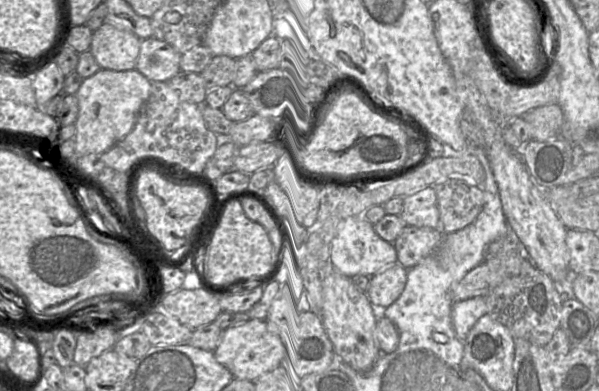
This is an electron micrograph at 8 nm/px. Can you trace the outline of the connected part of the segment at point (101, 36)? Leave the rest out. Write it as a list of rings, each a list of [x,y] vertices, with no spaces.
[[[104,23],[93,31],[90,52],[101,69],[128,71],[136,69],[142,40],[132,32]]]

